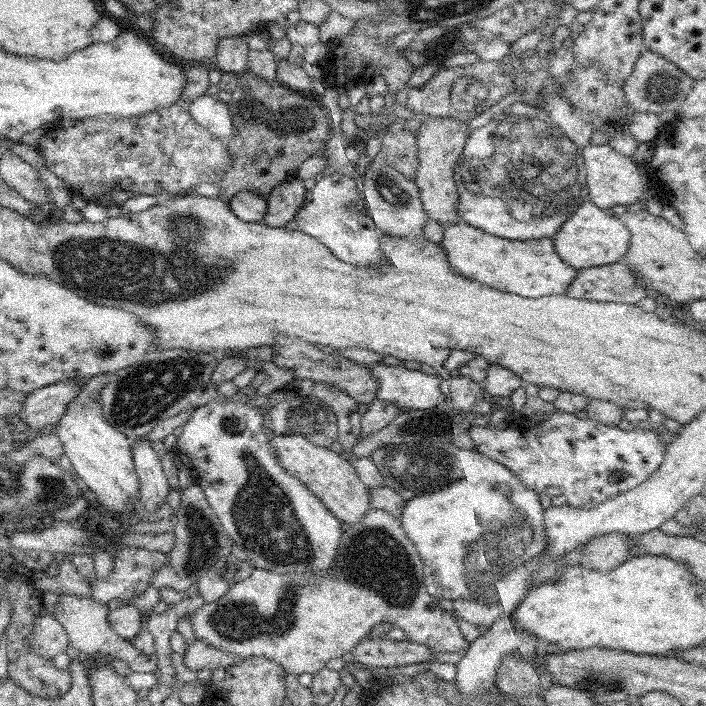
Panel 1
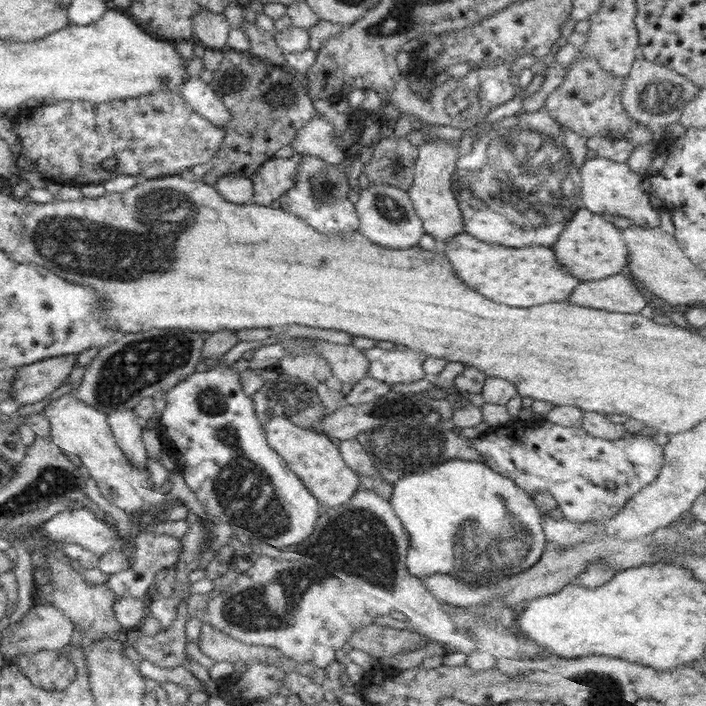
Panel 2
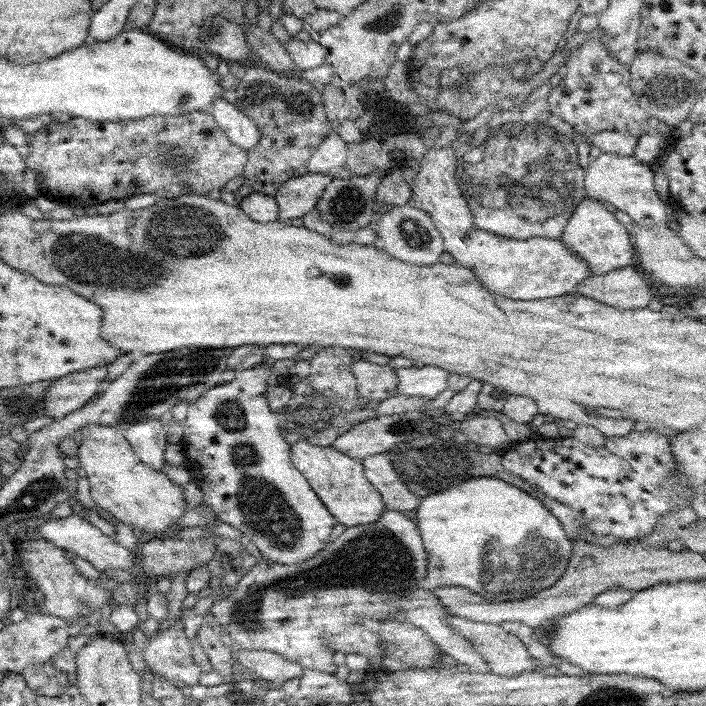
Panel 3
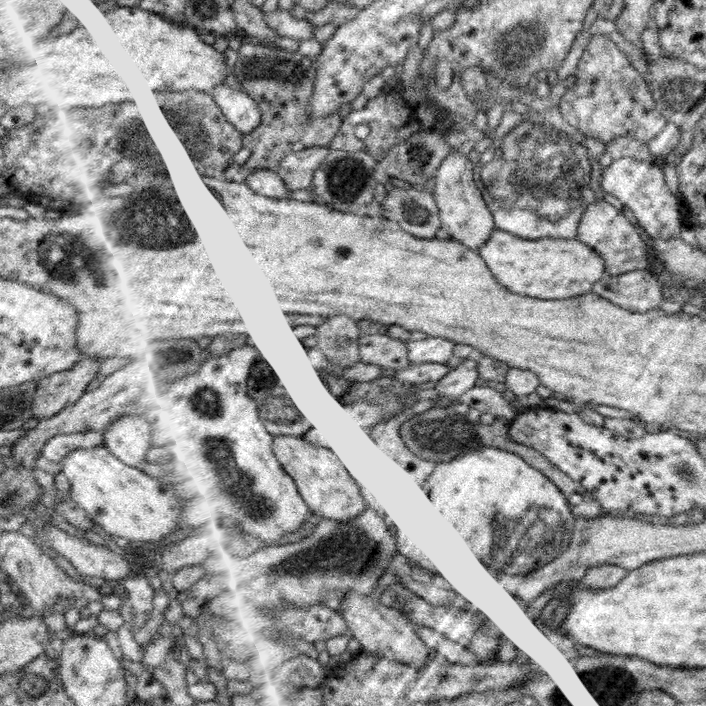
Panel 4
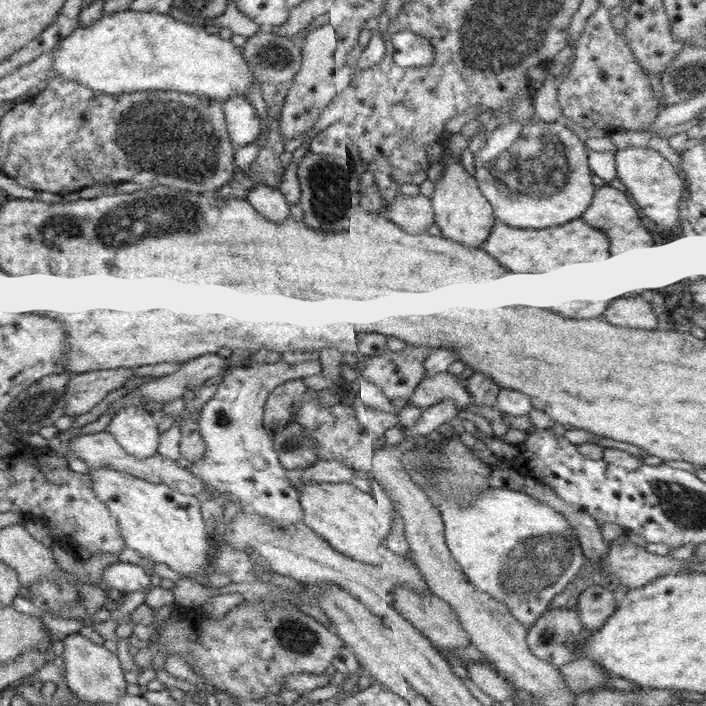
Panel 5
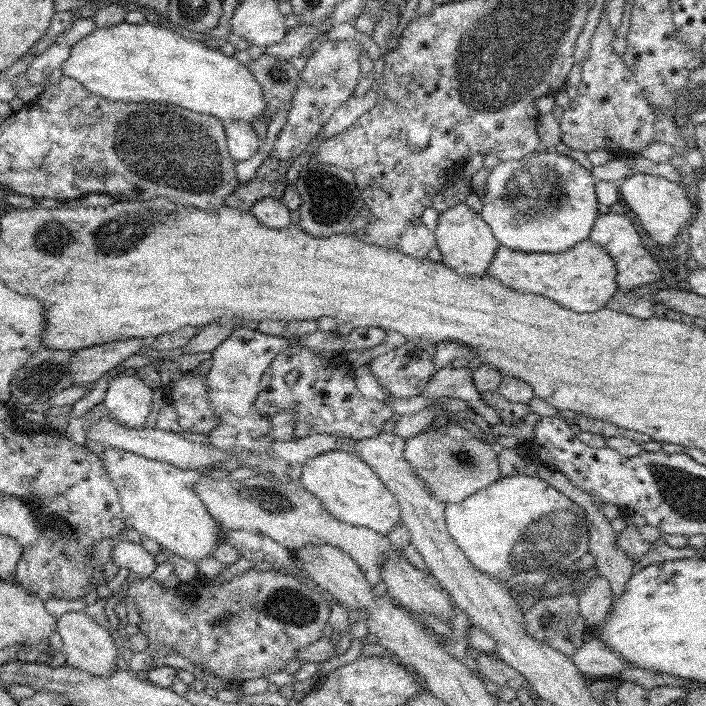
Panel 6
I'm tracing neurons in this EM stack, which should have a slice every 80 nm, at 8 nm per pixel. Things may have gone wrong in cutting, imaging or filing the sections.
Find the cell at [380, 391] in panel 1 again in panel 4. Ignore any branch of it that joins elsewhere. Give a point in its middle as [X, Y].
[434, 350]

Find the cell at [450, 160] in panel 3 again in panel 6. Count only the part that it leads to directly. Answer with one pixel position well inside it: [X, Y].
[468, 245]

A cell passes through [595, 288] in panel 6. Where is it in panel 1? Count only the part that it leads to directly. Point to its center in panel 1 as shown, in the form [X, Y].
[526, 268]

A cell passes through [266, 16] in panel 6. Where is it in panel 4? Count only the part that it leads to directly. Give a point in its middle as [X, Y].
[282, 21]

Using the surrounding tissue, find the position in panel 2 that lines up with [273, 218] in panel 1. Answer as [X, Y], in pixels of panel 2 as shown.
[255, 198]

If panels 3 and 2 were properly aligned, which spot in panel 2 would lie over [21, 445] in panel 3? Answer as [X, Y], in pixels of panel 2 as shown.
[24, 438]

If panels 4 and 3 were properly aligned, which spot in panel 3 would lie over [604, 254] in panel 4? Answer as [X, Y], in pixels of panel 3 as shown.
[593, 252]

